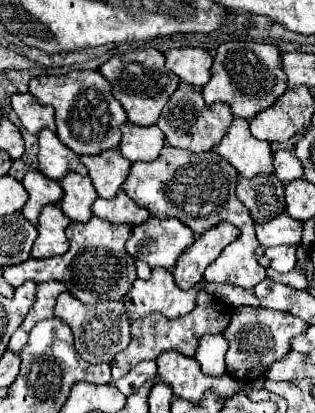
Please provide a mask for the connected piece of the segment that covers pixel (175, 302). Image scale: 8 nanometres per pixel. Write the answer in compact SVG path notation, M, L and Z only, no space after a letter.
M159 267L153 269L151 279L137 279L133 283L123 305L131 321L147 317L149 313L161 313L167 319L175 319L189 313L195 307L195 297L195 289L179 289L175 285L173 273Z

